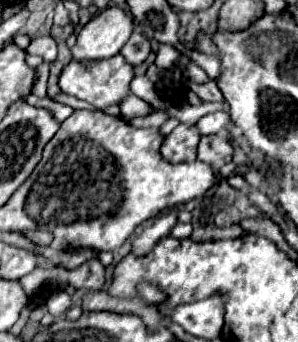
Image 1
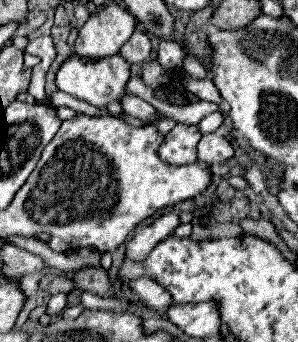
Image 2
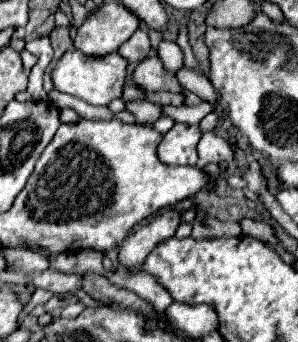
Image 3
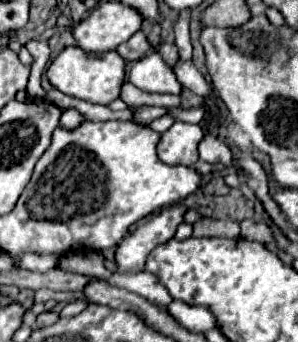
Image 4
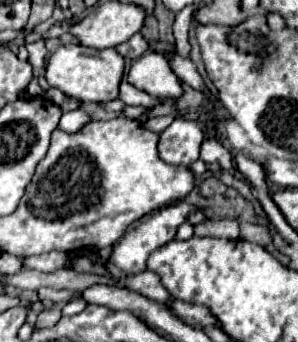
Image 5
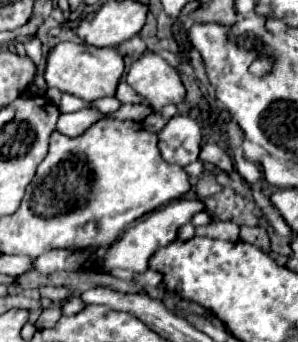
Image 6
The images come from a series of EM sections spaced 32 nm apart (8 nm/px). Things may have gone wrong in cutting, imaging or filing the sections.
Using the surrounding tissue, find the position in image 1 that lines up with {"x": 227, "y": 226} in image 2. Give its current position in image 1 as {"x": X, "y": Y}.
{"x": 227, "y": 226}

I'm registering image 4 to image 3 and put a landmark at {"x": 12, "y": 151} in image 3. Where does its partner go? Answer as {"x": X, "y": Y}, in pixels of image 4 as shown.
{"x": 12, "y": 151}

